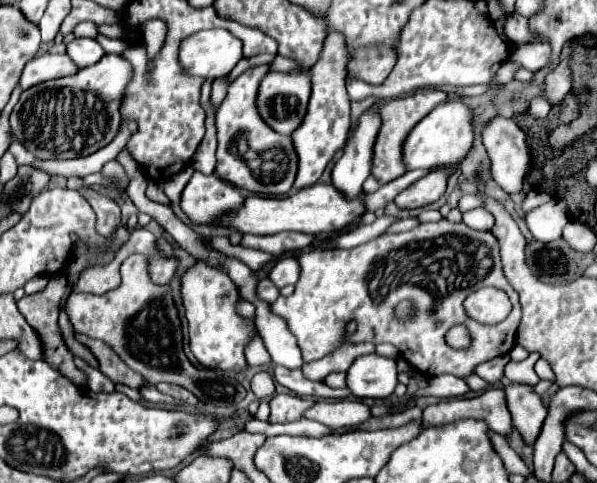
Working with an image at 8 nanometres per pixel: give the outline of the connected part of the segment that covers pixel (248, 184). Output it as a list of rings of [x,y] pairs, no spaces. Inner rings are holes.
[[[257,65],[243,71],[229,87],[227,99],[217,109],[217,167],[215,175],[233,183],[239,189],[261,195],[287,195],[297,175],[297,153],[289,135],[281,135],[261,119],[257,111],[257,91],[261,79],[269,73],[269,65]],[[269,151],[269,171],[253,171],[249,167],[249,153]]]

